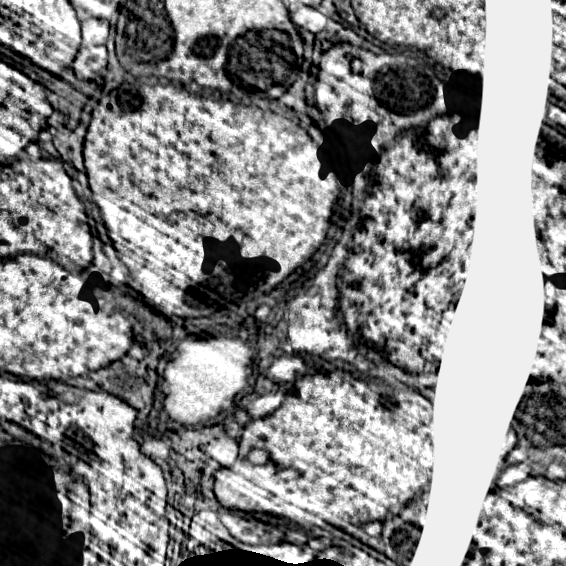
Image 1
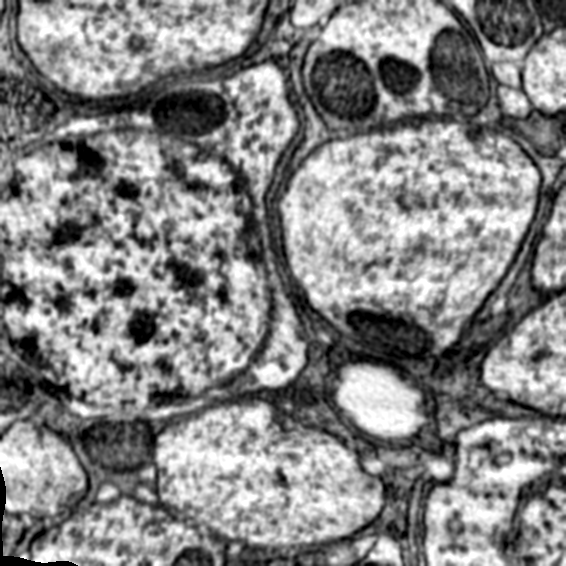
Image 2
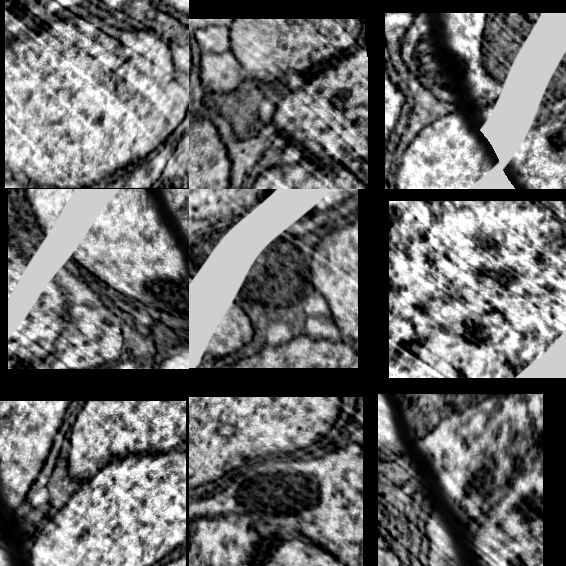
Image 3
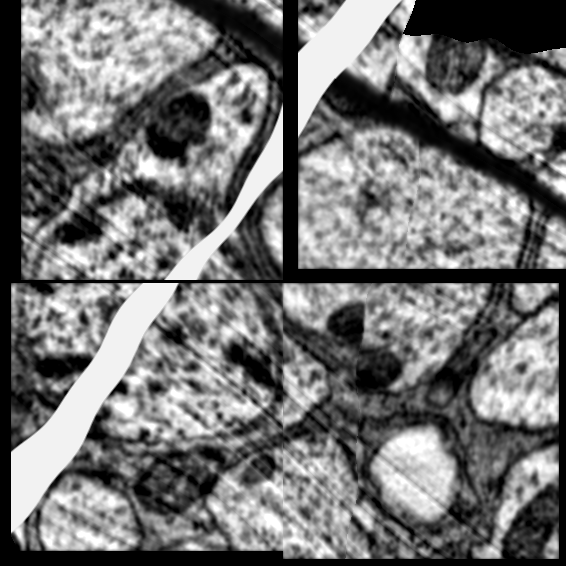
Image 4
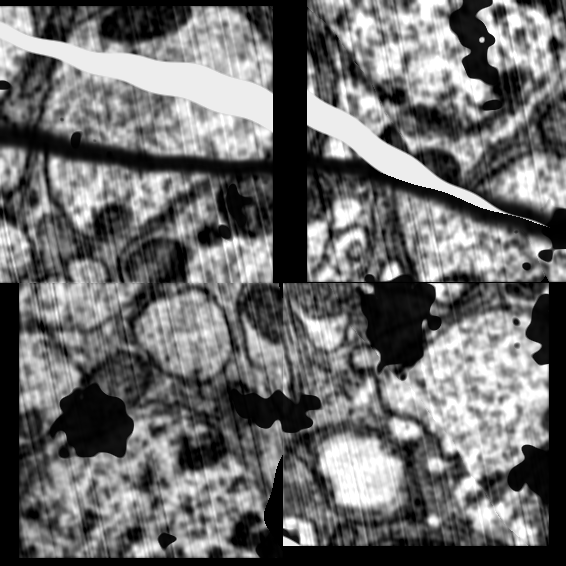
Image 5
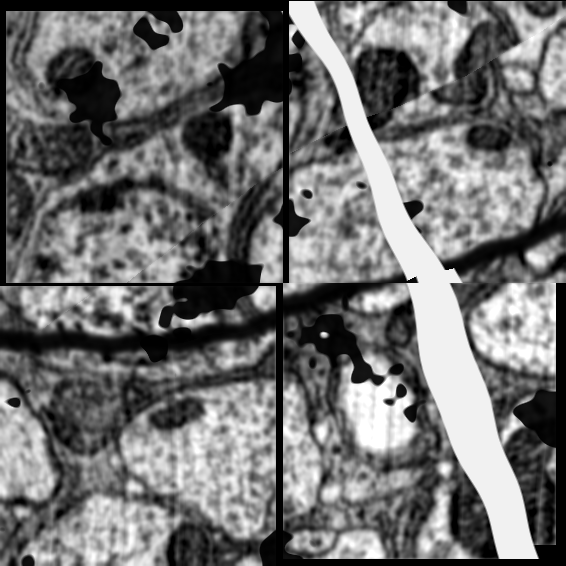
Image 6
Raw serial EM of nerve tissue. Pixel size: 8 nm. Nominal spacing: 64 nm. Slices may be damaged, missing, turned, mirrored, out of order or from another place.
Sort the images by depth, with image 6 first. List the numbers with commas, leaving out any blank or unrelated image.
6, 4, 5, 1, 3, 2

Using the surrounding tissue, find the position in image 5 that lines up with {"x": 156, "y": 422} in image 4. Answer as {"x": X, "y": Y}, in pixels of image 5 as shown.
{"x": 144, "y": 444}

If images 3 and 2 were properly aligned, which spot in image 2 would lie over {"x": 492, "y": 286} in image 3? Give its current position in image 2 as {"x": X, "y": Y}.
{"x": 170, "y": 282}

